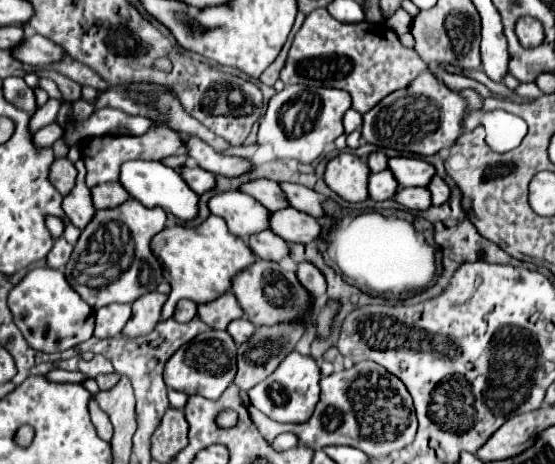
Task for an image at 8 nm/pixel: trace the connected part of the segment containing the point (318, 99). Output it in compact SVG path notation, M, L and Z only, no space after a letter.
M301 84L277 92L259 124L261 146L271 146L277 158L295 158L309 164L321 156L325 146L343 134L343 114L351 108L349 92L337 88L307 88Z

